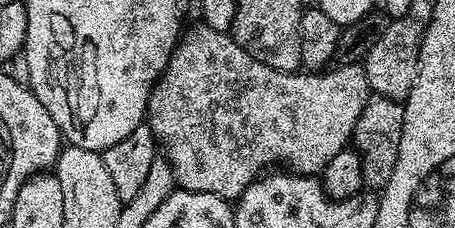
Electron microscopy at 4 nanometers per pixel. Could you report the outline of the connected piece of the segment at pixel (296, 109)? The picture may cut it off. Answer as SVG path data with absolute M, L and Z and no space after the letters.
M197 25L185 32L179 38L178 46L175 47L164 73L154 84L150 94L150 104L146 106L148 125L152 129L154 138L158 140L161 154L169 163L177 186L183 191L195 191L196 193L216 193L216 197L237 201L258 178L271 170L273 163L279 163L279 168L289 169L291 172L311 177L321 176L323 169L336 157L336 153L347 150L351 146L356 129L356 121L360 121L360 113L364 113L364 105L368 105L372 94L368 85L366 68L361 62L343 62L340 67L327 70L325 73L299 73L298 71L277 71L260 61L250 58L250 54L239 45L234 36L225 32L217 31L205 25Z

